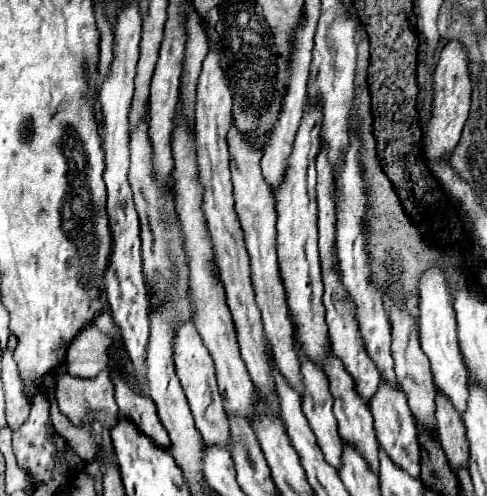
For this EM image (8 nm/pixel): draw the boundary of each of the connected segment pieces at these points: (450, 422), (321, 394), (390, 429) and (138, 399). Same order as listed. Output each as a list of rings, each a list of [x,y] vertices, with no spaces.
[[[437,394],[437,438],[443,446],[443,452],[447,454],[447,460],[453,470],[457,468],[467,468],[469,462],[469,442],[465,434],[465,424],[457,410],[451,406],[451,402],[443,396]]]
[[[295,346],[297,356],[301,360],[301,370],[303,370],[303,414],[309,420],[311,430],[317,436],[319,448],[325,454],[325,460],[339,468],[339,442],[341,436],[337,432],[337,422],[333,416],[333,398],[329,392],[329,382],[325,374],[319,374],[319,368],[315,364],[311,364],[299,350],[299,346]]]
[[[381,380],[377,394],[369,402],[369,410],[375,418],[375,430],[377,430],[377,440],[383,448],[383,452],[389,454],[389,458],[407,474],[413,478],[419,478],[419,462],[421,462],[421,452],[419,452],[419,434],[417,426],[413,420],[413,414],[407,406],[407,398],[401,390],[393,390],[385,380]]]
[[[119,376],[113,378],[113,382],[115,382],[115,398],[119,404],[119,416],[131,420],[139,428],[139,432],[143,432],[145,436],[149,436],[153,440],[153,444],[157,448],[169,450],[171,448],[169,432],[157,416],[155,402],[151,398],[137,394],[129,386],[129,382]]]

